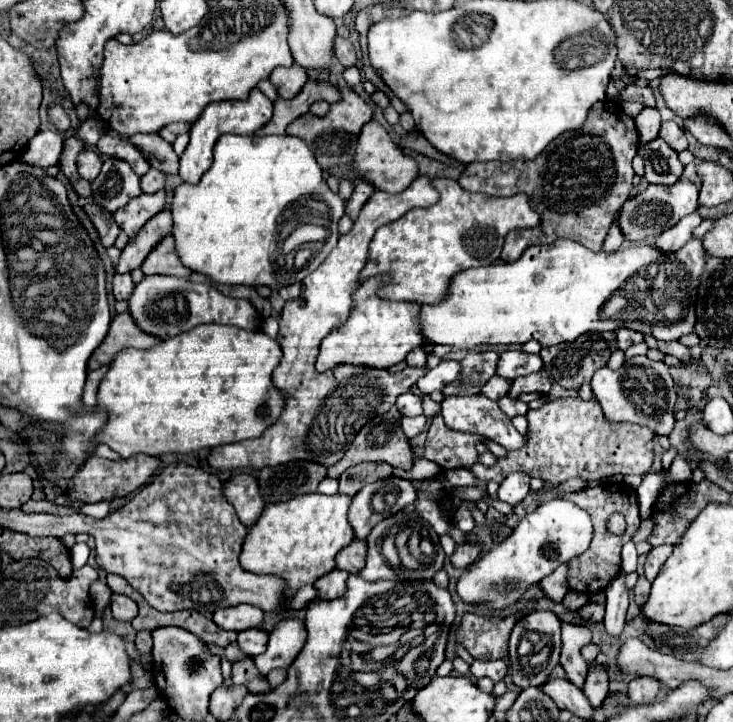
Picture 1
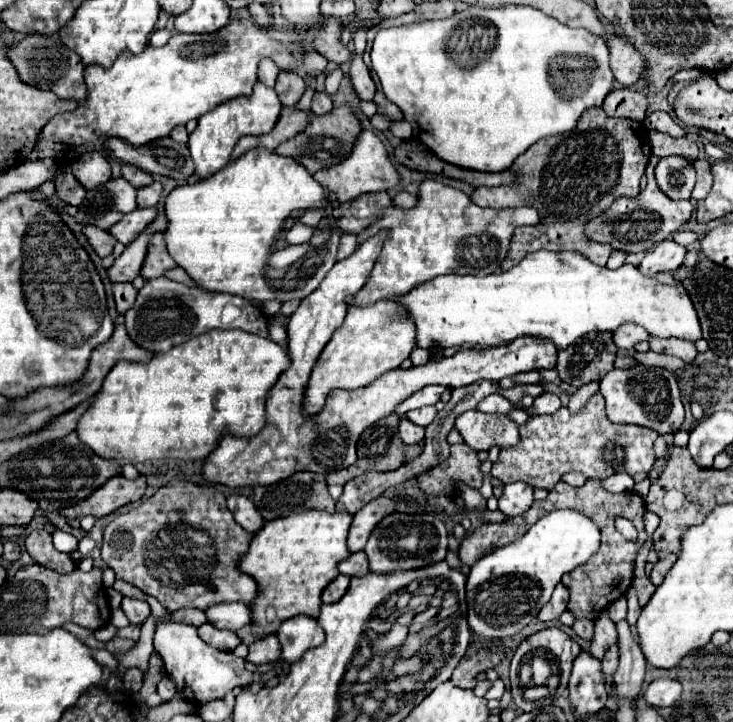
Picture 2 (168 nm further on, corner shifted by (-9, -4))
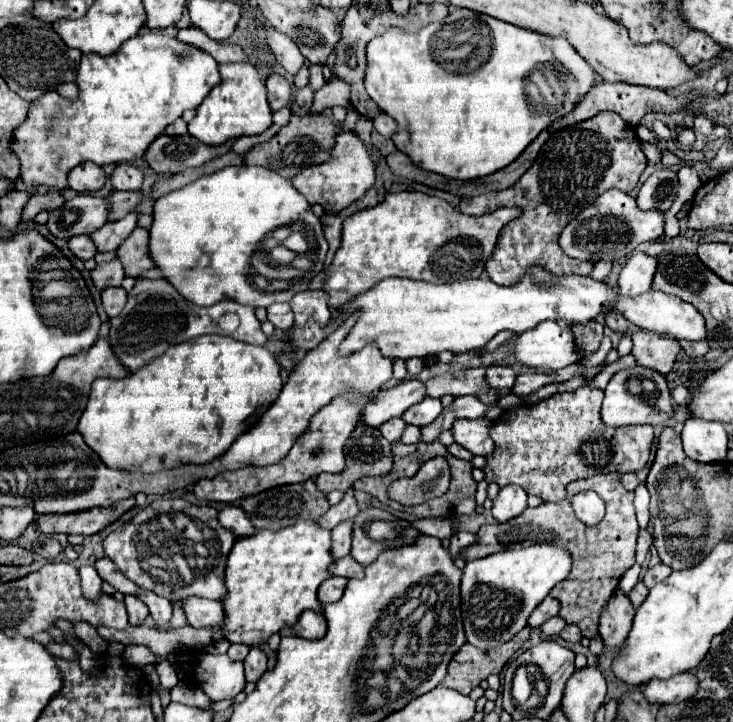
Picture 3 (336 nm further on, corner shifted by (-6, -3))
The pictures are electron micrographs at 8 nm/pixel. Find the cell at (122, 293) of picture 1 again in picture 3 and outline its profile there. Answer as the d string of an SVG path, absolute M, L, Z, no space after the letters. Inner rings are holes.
M106 288L102 290L102 306L108 316L118 316L126 304L124 288Z

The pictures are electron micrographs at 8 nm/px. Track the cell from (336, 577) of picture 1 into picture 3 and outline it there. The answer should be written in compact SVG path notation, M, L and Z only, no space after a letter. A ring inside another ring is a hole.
M336 576L324 580L320 584L320 588L318 588L318 600L322 602L322 606L332 604L332 602L338 602L342 598L342 594L344 594L346 582L348 582L346 578L336 578Z

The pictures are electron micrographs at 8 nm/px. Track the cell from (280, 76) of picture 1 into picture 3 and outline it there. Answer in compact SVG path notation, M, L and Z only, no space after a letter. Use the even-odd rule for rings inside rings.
M280 74L268 76L266 88L268 88L268 104L270 104L272 112L276 112L280 108L286 108L290 104L292 86L284 76L280 76Z

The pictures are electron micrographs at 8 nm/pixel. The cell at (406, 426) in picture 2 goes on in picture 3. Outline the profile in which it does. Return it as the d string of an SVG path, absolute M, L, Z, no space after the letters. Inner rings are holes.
M392 418L392 420L388 420L386 424L378 426L380 434L382 434L388 442L396 442L396 440L400 440L404 428L406 428L406 422L404 422L402 418Z

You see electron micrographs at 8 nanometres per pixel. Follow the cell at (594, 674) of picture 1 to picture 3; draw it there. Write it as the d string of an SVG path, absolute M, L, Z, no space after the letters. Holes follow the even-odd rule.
M616 590L600 612L600 636L604 646L622 646L634 618L634 606L622 590Z

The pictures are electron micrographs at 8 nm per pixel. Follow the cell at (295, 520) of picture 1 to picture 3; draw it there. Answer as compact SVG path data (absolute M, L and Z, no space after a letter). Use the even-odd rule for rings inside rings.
M300 520L298 524L288 526L288 528L280 530L280 532L260 530L260 532L256 532L254 536L238 538L236 544L234 544L234 548L232 548L232 552L228 554L228 562L226 562L226 590L228 590L228 594L226 594L224 600L222 600L222 604L224 604L224 624L220 626L220 630L224 632L224 638L226 638L228 642L232 642L232 644L260 646L260 644L264 644L274 632L280 632L282 628L292 628L292 626L298 622L298 618L300 618L300 614L302 614L304 610L322 612L322 604L318 602L316 592L318 592L318 586L320 586L326 578L330 578L330 572L328 572L328 566L330 566L330 564L332 564L332 556L330 556L330 532L324 530L324 528L320 528L320 526L318 526L316 522L312 522L312 520Z

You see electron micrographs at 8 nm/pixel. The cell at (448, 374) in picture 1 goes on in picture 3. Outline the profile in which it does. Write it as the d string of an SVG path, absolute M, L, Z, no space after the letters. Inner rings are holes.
M404 380L392 388L382 388L370 396L370 402L364 406L360 422L366 426L378 428L390 418L402 416L410 406L424 400L424 384L418 380Z

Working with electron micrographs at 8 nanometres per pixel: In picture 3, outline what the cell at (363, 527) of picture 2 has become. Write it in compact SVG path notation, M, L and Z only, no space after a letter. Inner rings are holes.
M346 520L332 530L332 546L330 546L332 558L338 560L348 556L350 544L352 544L352 520Z

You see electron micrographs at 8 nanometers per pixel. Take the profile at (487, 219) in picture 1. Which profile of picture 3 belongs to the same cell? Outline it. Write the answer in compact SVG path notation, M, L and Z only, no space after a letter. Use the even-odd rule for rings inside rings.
M422 192L388 194L376 208L356 212L344 222L340 248L336 250L330 266L324 270L326 280L322 284L322 290L330 296L328 300L330 308L342 308L348 300L364 294L374 284L390 276L434 282L434 284L456 282L462 278L480 278L486 260L494 252L500 230L518 216L520 216L520 208L498 208L478 218L464 216L462 212L458 212L458 208L452 208L450 204L446 204L446 200L436 196L428 196Z

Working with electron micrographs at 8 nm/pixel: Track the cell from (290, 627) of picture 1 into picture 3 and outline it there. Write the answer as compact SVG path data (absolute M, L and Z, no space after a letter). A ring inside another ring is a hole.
M306 610L294 626L294 632L306 640L318 640L326 634L326 618L314 610Z

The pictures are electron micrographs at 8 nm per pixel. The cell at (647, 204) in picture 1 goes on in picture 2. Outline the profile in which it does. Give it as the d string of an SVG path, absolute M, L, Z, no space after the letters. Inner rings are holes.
M651 155L647 164L645 175L647 177L647 187L641 191L637 197L619 197L613 201L613 205L601 213L599 217L591 219L587 223L585 233L589 239L599 241L599 243L609 243L613 249L621 249L625 253L637 253L637 251L649 251L655 243L667 239L669 235L677 233L679 227L683 227L691 215L693 215L693 203L687 199L667 199L663 191L659 191L655 183L654 170L659 162L659 157Z

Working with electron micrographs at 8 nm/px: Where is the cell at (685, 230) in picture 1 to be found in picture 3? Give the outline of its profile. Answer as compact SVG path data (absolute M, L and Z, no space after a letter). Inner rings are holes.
M636 252L628 258L618 276L618 292L622 296L640 296L650 290L656 272L656 258Z

